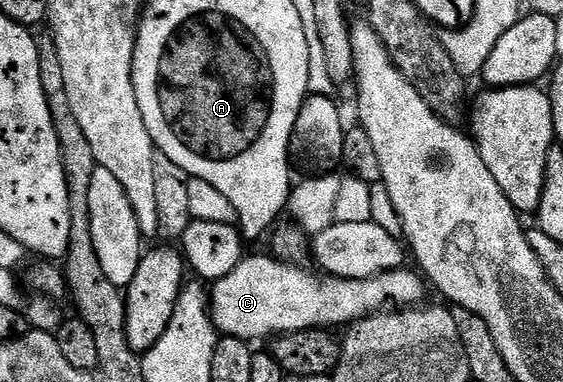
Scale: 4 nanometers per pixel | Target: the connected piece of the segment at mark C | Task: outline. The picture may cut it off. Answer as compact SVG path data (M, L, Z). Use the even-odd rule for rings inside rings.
M273 255L265 256L243 256L240 264L228 271L224 279L213 282L208 293L208 312L219 334L254 343L257 337L269 338L334 325L346 327L361 317L383 312L387 307L417 306L428 290L427 282L410 267L393 269L365 281L309 273L302 269L306 267L280 261Z

